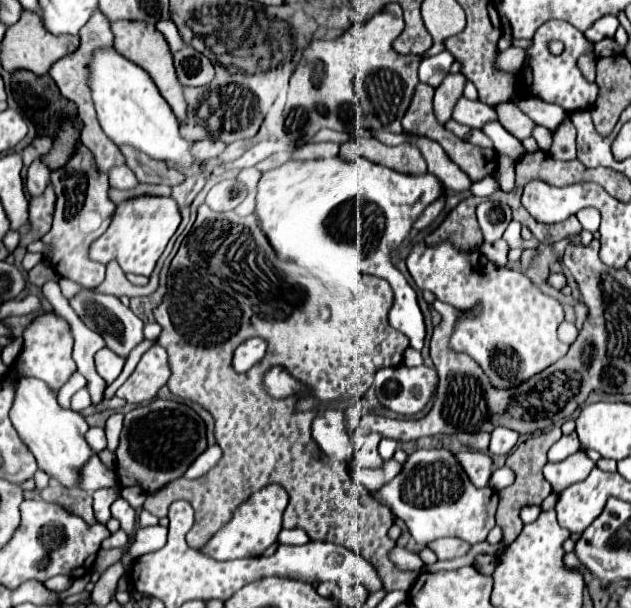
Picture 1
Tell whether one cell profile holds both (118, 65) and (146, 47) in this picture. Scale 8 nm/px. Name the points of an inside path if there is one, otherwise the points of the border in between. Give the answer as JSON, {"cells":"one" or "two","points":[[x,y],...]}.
{"cells":"two","points":[[112,46],[121,56],[125,56],[131,62],[138,64],[149,74],[155,86],[159,89],[161,96],[169,103],[178,121]]}

